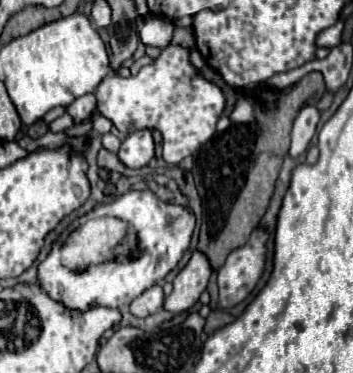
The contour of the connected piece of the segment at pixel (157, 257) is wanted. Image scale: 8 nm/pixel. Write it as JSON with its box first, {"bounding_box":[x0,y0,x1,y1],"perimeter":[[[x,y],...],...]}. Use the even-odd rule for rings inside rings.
{"bounding_box":[39,190,195,310],"perimeter":[[[129,190],[109,204],[101,204],[87,215],[73,221],[71,227],[78,229],[87,218],[105,218],[105,216],[119,218],[125,224],[133,226],[137,234],[137,244],[127,256],[105,260],[101,264],[91,264],[83,268],[83,272],[81,268],[77,268],[79,272],[69,270],[61,262],[60,248],[66,239],[66,233],[63,232],[53,243],[47,260],[39,264],[39,286],[43,286],[43,290],[47,290],[51,298],[63,302],[67,308],[87,310],[89,306],[111,306],[111,308],[129,306],[133,298],[137,298],[147,288],[163,280],[179,264],[179,260],[189,248],[191,234],[195,230],[195,214],[189,208],[179,206],[175,202],[165,202],[151,190]]]}

